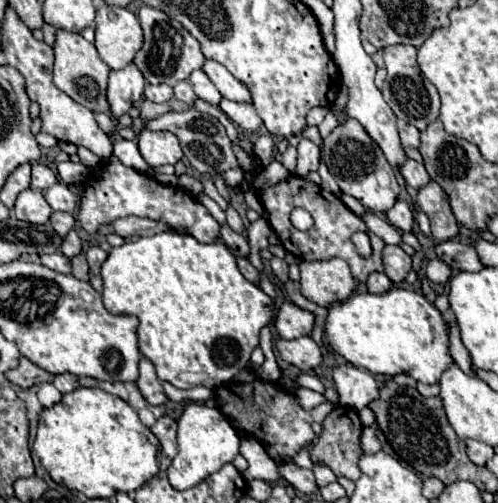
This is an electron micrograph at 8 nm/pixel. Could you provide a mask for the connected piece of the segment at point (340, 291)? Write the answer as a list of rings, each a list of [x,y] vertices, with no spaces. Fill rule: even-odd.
[[[342,259],[328,261],[300,261],[302,295],[322,307],[346,301],[356,289],[350,267]]]

